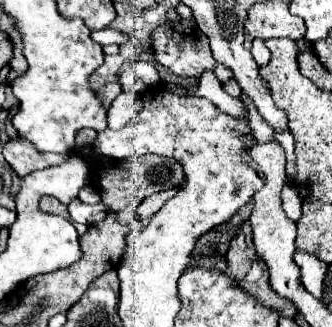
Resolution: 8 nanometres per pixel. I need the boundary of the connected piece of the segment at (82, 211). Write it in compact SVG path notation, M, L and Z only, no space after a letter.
M79 198L77 200L73 200L69 206L69 214L71 214L71 218L73 218L73 222L79 222L79 224L85 224L85 226L91 226L91 224L99 224L99 222L103 222L105 220L105 216L109 214L109 212L119 212L118 211L110 211L103 202L99 202L99 204L83 204Z

